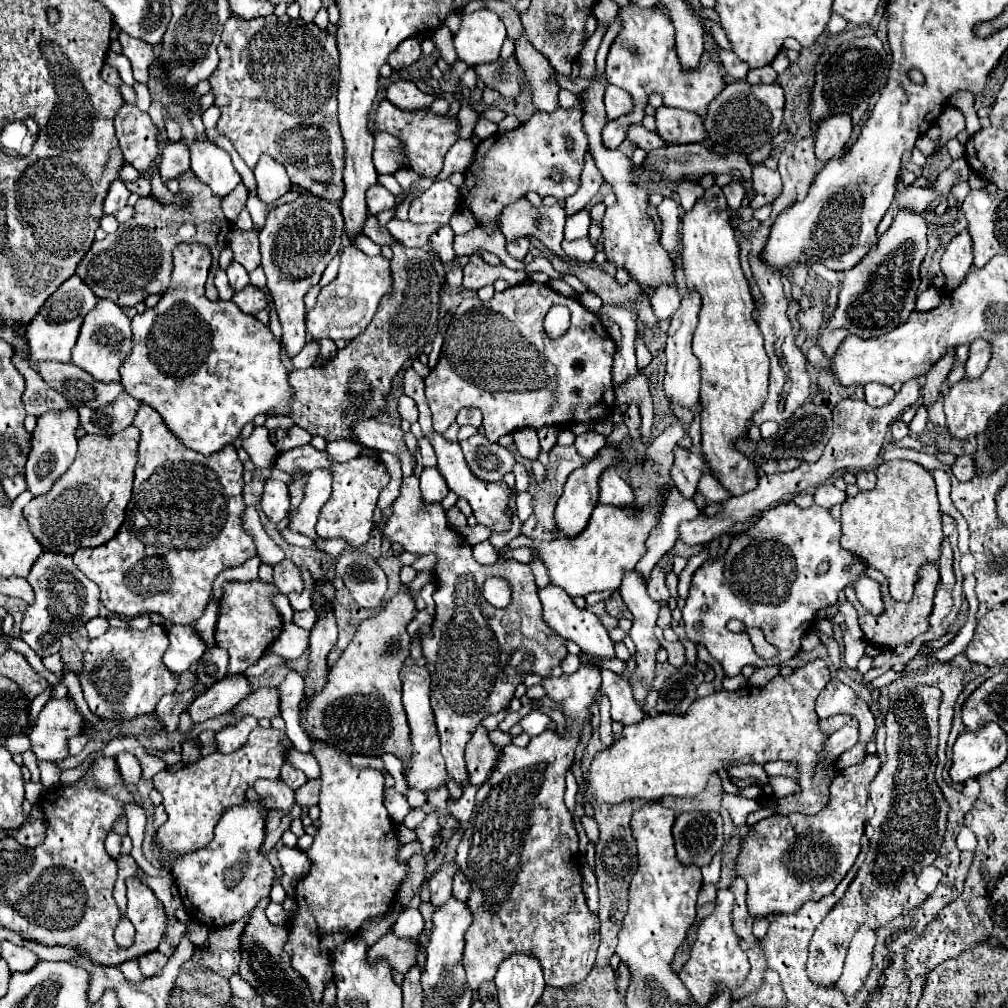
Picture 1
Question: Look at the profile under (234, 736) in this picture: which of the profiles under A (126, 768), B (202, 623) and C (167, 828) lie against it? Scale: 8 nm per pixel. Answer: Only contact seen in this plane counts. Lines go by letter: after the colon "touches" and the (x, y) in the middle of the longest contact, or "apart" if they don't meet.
A: apart
B: apart
C: touches (238, 747)

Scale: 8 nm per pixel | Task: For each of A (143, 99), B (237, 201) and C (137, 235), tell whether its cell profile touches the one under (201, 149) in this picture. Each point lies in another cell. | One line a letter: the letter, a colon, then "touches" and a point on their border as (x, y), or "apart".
A: apart
B: touches (231, 190)
C: touches (205, 184)

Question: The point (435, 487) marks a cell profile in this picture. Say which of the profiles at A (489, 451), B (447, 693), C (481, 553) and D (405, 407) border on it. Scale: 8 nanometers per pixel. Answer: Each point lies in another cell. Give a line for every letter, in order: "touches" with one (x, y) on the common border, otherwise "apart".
A: apart
B: touches (420, 496)
C: apart
D: apart

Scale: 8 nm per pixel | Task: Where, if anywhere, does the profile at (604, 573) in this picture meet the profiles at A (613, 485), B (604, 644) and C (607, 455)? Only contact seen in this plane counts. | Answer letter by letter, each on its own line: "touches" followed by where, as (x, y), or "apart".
A: touches (624, 505)
B: touches (563, 589)
C: touches (583, 530)

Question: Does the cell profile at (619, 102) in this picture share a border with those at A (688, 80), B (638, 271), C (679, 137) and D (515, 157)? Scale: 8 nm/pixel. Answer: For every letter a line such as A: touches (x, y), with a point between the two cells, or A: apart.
A: touches (629, 95)
B: touches (604, 103)
C: apart
D: apart

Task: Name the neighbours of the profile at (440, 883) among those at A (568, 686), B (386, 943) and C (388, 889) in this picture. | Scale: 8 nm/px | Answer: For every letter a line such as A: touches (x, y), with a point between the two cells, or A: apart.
A: touches (457, 865)
B: apart
C: apart

